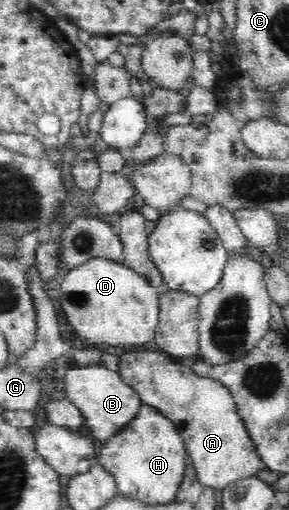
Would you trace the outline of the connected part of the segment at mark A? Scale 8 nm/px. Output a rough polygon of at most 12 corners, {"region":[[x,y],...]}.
{"region":[[133,346],[121,379],[175,424],[203,485],[268,469],[218,379]]}

